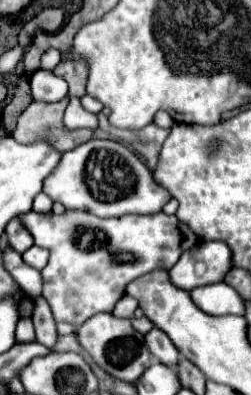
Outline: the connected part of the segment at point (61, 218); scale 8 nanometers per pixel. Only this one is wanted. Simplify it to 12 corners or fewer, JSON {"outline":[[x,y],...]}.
{"outline":[[22,215],[42,297],[80,327],[198,237],[176,215]]}

